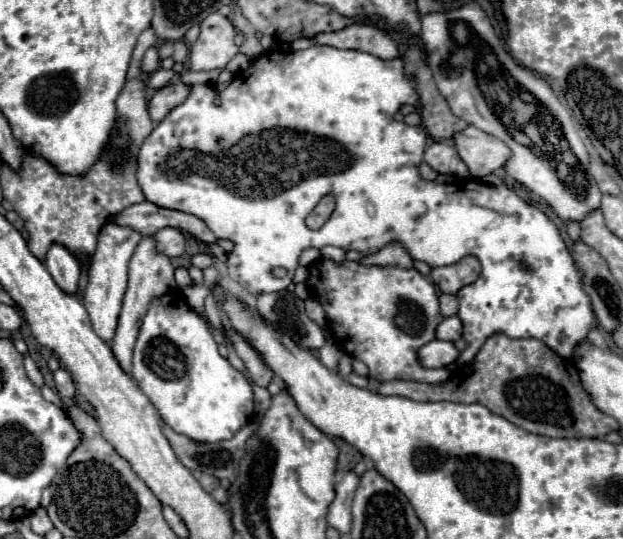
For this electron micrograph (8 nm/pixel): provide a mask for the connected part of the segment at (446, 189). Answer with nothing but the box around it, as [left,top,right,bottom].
[137,45,595,363]

